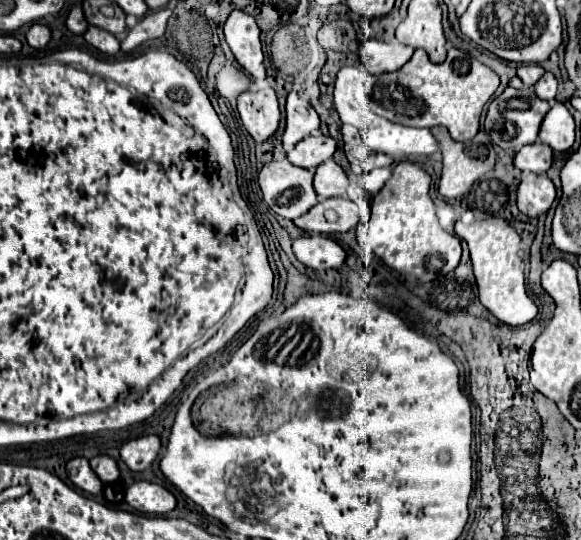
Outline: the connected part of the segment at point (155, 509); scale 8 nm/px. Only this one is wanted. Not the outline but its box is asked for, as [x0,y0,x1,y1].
[126,481,176,515]

